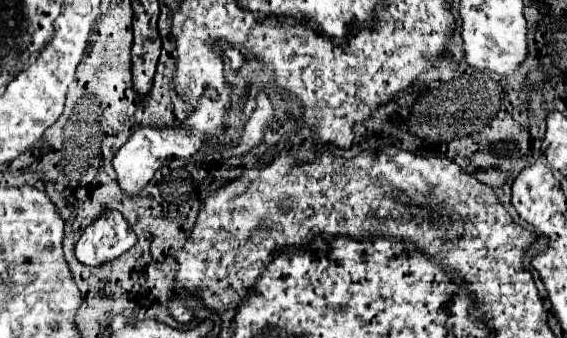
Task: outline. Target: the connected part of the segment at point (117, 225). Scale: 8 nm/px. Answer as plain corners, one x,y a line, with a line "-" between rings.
106,209
90,227
86,227
86,233
82,233
76,243
76,259
86,265
100,265
120,257
134,247
136,241
138,237
130,229
126,217
120,211

